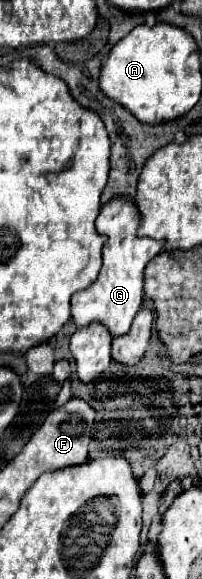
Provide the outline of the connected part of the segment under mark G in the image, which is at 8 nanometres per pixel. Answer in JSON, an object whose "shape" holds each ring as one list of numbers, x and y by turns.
{"shape":[[114,197,102,205,100,215,96,217,96,229,108,237,102,251,104,263,96,281,72,295,72,317,76,327,86,327,92,321,100,321,114,337,124,335,130,329,130,323,144,299,144,269,164,249,164,239,156,241,150,237,138,237,138,227,140,211,130,197]]}

